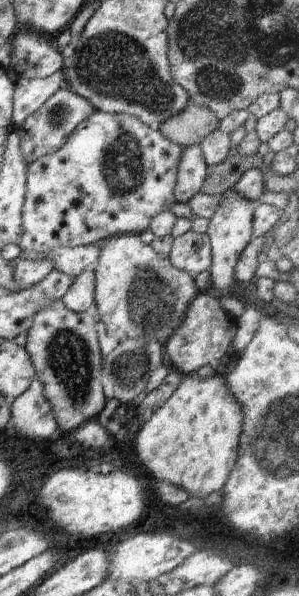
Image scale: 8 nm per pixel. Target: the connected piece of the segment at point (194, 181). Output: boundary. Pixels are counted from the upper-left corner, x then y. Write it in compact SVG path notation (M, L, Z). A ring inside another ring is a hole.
M199 145L184 147L177 170L174 198L177 202L187 203L200 192L207 179L208 169Z

